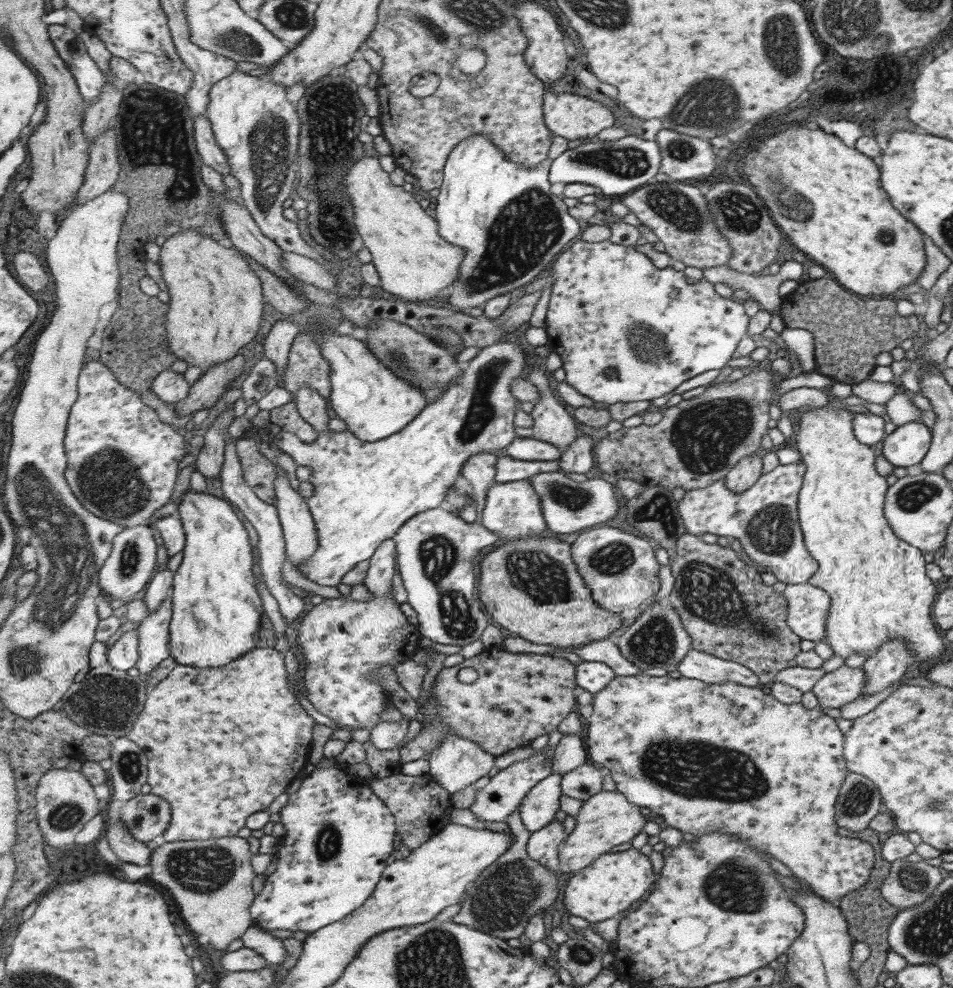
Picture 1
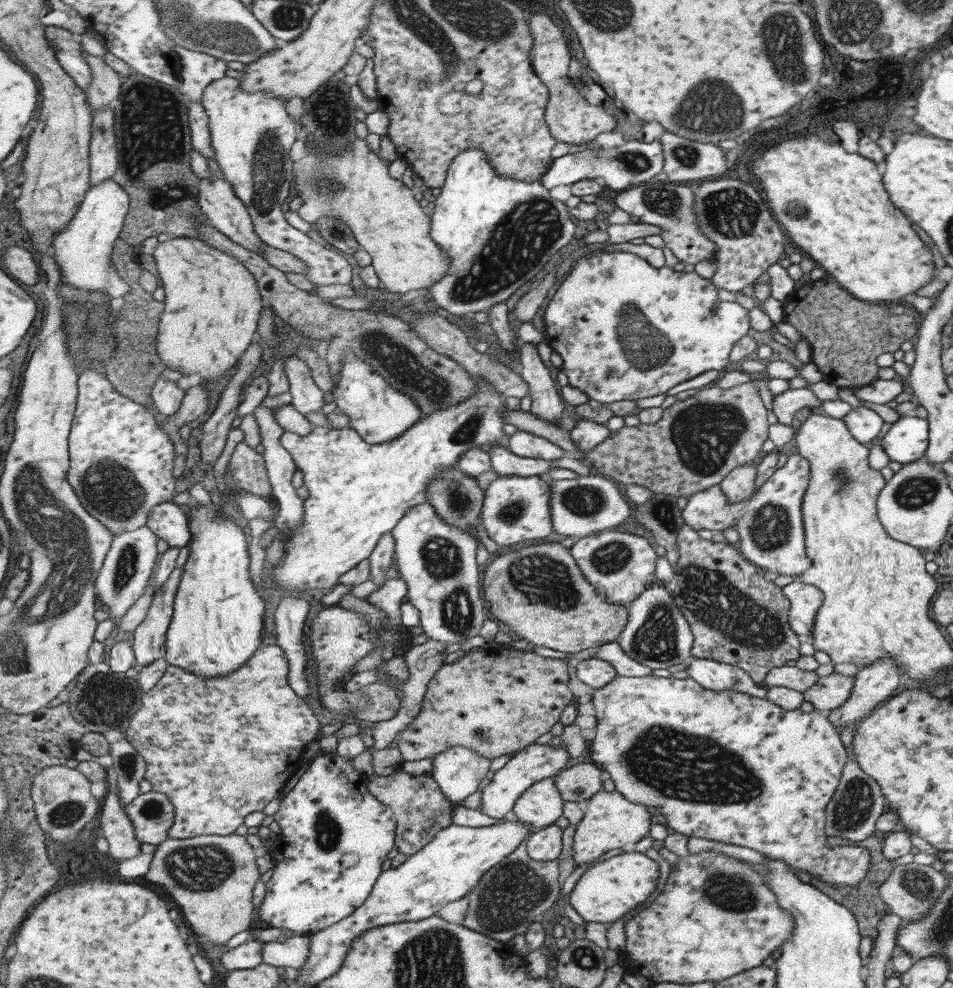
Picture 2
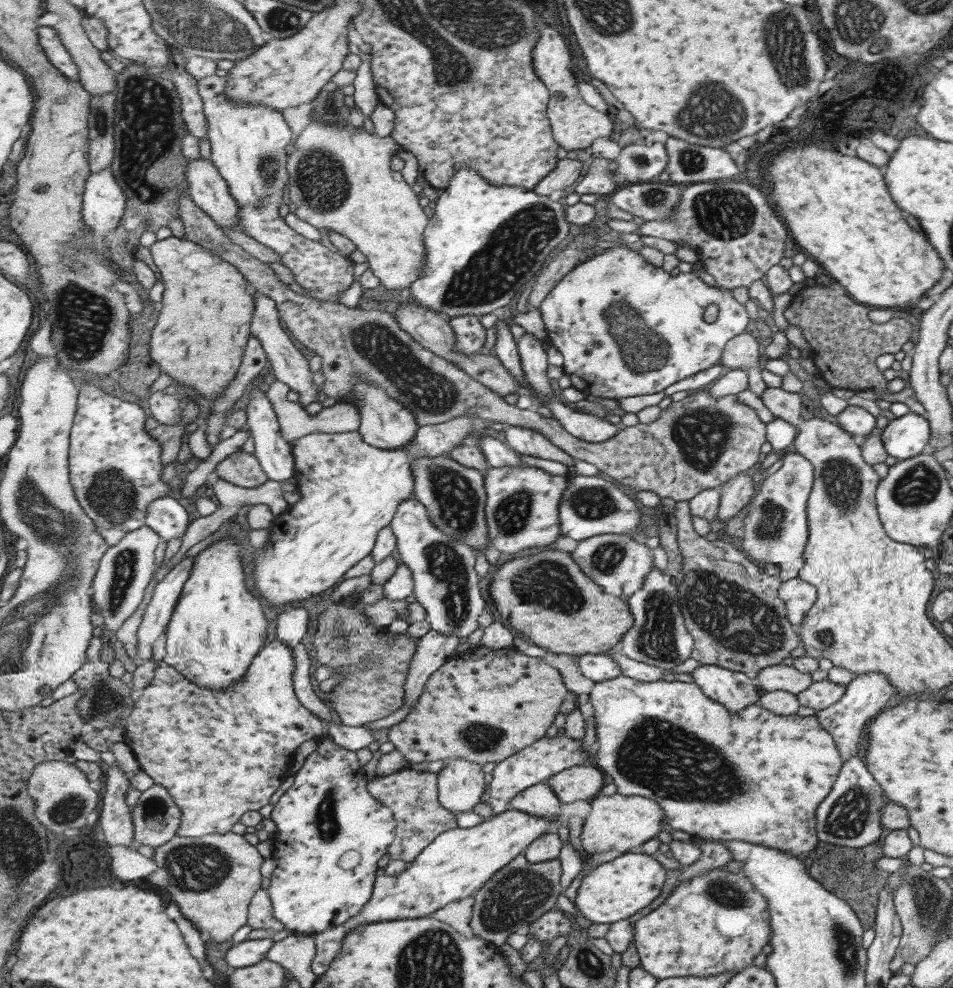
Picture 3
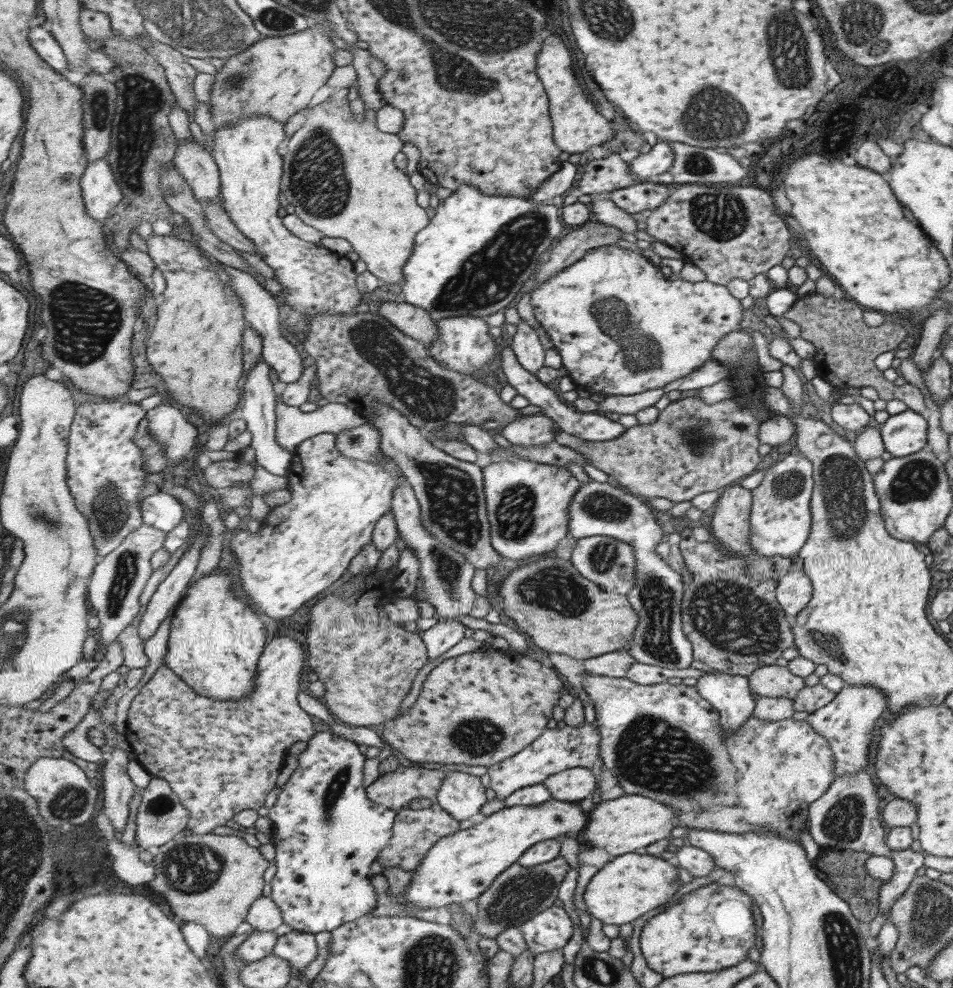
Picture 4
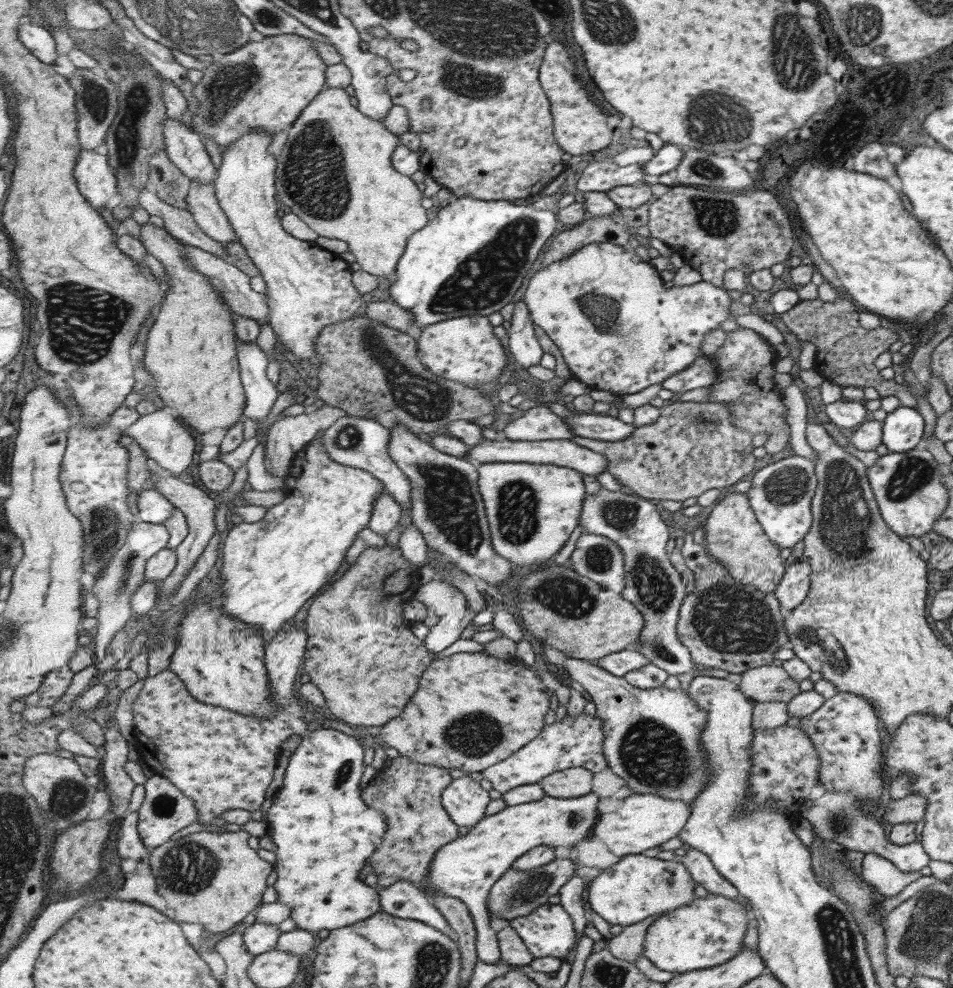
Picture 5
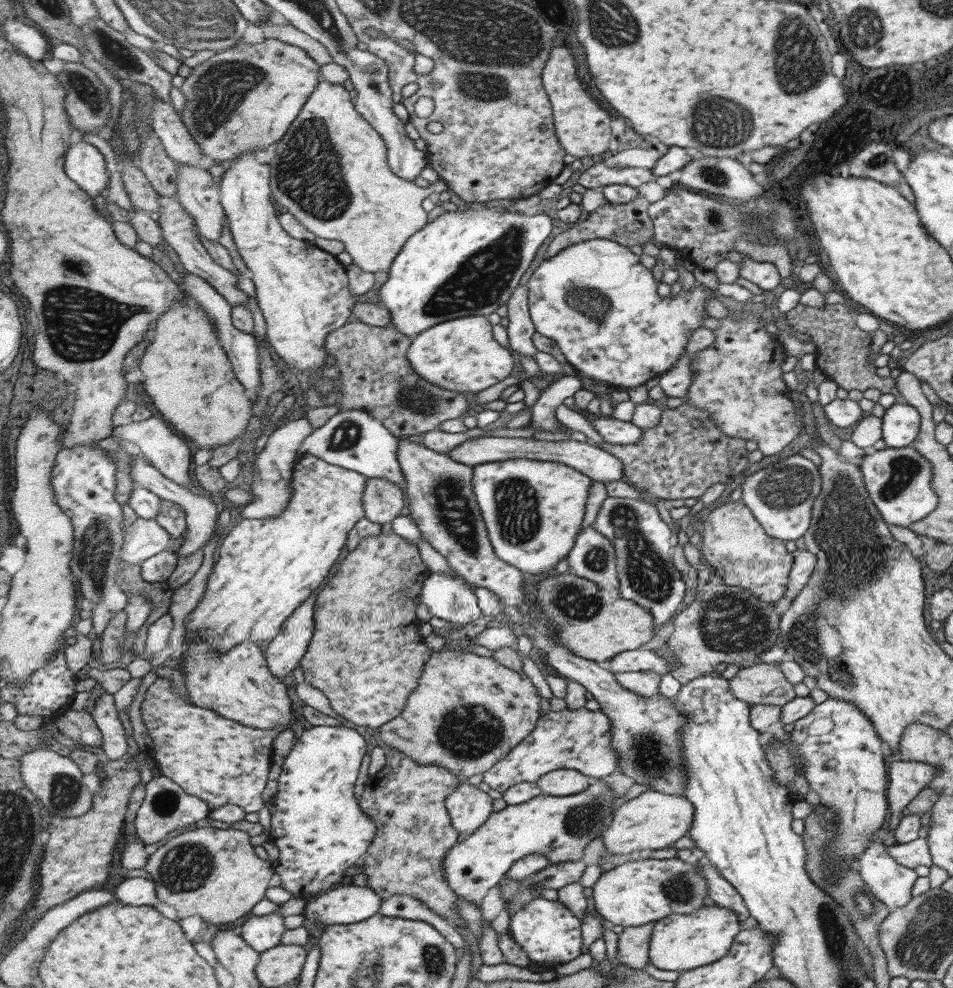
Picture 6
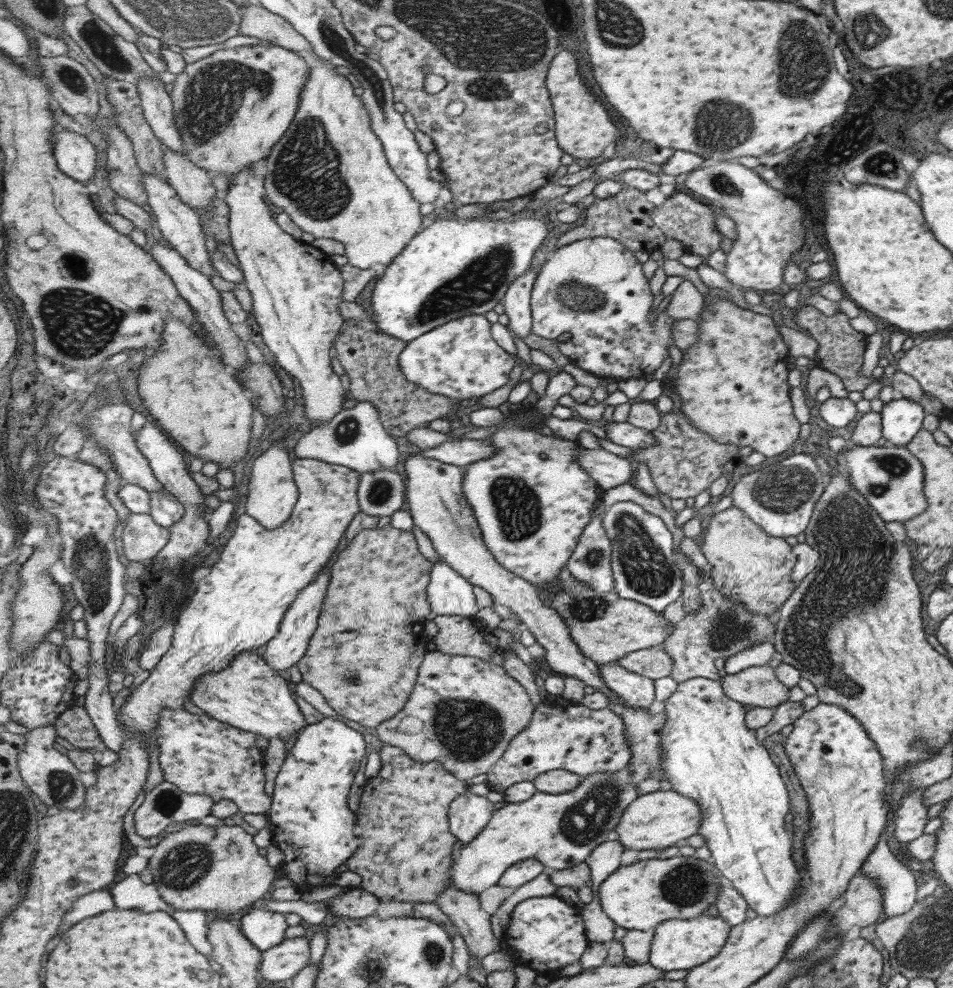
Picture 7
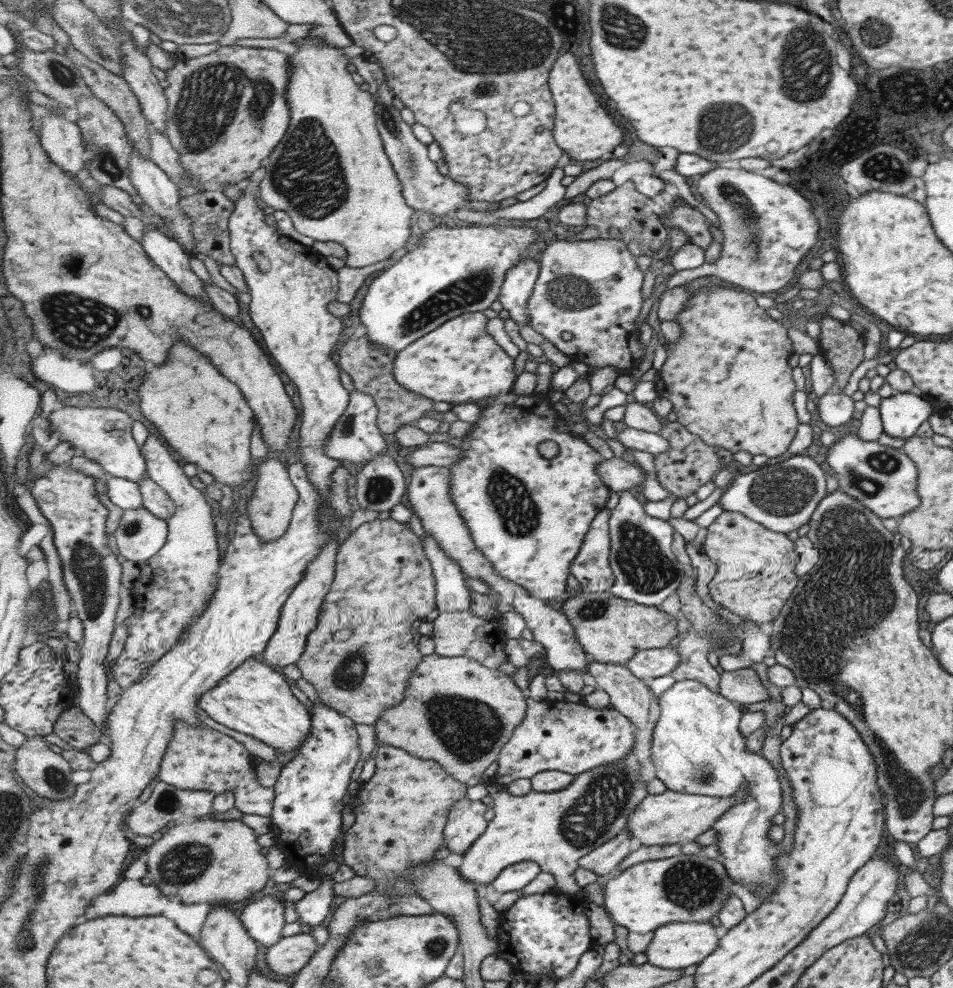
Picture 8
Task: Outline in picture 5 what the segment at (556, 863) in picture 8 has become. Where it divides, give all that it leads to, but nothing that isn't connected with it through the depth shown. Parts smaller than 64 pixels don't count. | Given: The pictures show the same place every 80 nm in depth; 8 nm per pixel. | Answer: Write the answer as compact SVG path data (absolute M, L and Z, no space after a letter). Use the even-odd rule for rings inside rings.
M591 791L582 797L577 798L555 798L549 795L539 800L523 804L506 806L502 811L494 815L486 816L477 826L474 826L466 835L460 836L457 840L446 844L435 855L428 881L428 890L425 894L443 893L450 897L460 898L467 903L469 910L476 921L478 958L486 964L497 965L502 960L502 953L499 944L499 927L492 924L491 914L488 910L488 898L490 897L493 885L503 878L503 875L513 868L513 862L519 860L523 854L537 846L550 846L561 848L578 845L582 840L592 836L595 825L600 821L599 802L601 797L595 791Z

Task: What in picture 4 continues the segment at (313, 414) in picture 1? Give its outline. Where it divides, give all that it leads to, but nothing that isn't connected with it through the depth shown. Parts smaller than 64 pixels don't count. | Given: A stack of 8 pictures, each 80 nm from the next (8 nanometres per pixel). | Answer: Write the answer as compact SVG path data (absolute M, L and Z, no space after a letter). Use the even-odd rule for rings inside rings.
M222 264L222 266L226 268L226 271L231 275L231 279L233 279L232 288L234 288L234 291L241 297L248 324L254 329L257 329L263 337L263 358L265 358L271 368L276 372L277 378L280 381L285 383L297 382L297 380L303 376L303 358L301 358L301 352L297 350L299 346L293 346L293 344L283 336L280 310L276 297L268 291L265 291L251 274L245 274L245 271L230 267L226 264Z

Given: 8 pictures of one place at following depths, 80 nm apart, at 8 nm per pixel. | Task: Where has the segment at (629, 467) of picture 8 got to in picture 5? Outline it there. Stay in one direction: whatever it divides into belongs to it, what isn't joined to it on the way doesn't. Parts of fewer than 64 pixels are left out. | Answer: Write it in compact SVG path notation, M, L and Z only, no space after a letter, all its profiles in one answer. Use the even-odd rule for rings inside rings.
M498 437L495 440L485 439L483 442L471 447L466 454L469 461L478 463L496 462L526 462L539 464L552 464L557 467L567 467L581 472L584 476L599 477L601 473L608 470L608 458L590 448L582 447L571 439L565 440L544 440L544 441L516 441L505 437Z

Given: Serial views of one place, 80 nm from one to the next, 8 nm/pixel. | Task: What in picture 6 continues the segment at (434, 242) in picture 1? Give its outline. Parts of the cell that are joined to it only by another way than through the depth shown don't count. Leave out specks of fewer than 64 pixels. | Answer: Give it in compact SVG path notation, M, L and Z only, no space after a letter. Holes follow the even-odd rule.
M323 76L299 113L295 126L291 126L287 138L282 140L270 162L272 197L317 237L344 242L352 262L373 274L381 270L389 272L406 242L429 224L423 198L429 198L432 192L450 191L440 177L424 188L393 174L383 135L357 110L351 92L343 84L333 84Z

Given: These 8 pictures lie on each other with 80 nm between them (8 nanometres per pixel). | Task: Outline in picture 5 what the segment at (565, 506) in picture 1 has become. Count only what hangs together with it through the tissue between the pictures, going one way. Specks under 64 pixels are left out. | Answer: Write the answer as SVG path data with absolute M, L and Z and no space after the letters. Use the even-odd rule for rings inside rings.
M601 488L597 495L587 494L583 501L583 513L579 524L583 526L583 532L597 533L613 539L626 552L626 588L621 593L638 606L646 619L637 649L651 664L671 675L695 675L698 671L695 669L694 659L678 634L682 606L689 594L682 573L667 553L667 544L673 538L674 532L661 518L660 511L654 500Z

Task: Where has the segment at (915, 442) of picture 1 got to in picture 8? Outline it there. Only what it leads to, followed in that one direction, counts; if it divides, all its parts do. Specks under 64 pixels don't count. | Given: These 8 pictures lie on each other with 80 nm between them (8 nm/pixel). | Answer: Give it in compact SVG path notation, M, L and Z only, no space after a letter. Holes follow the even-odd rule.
M894 392L878 405L882 432L893 438L909 439L933 413L930 403L916 392Z

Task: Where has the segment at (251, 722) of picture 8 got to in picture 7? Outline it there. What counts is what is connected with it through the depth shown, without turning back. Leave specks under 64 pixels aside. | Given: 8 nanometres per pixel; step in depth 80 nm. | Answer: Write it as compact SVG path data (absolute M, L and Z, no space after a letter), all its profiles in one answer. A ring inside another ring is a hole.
M242 652L225 670L204 674L191 690L190 700L204 712L221 722L241 730L259 734L269 741L273 738L291 738L304 729L307 720L293 698L287 680L255 652Z

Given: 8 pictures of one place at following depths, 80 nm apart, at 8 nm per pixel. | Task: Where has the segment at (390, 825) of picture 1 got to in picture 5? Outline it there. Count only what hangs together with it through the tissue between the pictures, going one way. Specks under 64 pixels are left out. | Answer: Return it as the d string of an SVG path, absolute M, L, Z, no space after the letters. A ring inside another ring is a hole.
M332 727L311 731L309 734L302 737L301 744L295 751L295 754L293 754L291 763L289 763L287 767L283 786L273 797L273 803L268 809L266 815L268 834L277 846L277 850L275 851L275 871L277 879L274 886L279 893L279 901L292 906L291 917L295 919L300 929L315 933L322 930L340 929L349 925L354 925L357 922L365 921L367 918L370 919L374 914L382 910L381 892L377 888L369 886L365 880L359 879L359 870L361 870L365 864L369 864L370 856L377 852L379 845L385 840L387 827L389 826L387 815L384 814L382 810L371 808L369 803L363 799L363 790L359 789L361 776L363 776L363 772L365 772L365 762L363 762L363 758L365 758L365 748L363 748L363 744L361 744L357 738L353 738L353 736L349 736L349 734L340 732Z

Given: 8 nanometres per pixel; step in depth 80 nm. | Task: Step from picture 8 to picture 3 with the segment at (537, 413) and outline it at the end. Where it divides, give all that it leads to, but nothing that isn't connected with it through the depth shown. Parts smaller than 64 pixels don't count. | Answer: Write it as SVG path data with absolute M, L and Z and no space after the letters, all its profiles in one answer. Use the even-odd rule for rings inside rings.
M473 315L449 318L456 334L454 350L463 354L480 354L487 342L487 328L481 324L481 317ZM504 466L501 468L490 467L486 479L486 505L487 524L490 526L490 540L493 547L500 553L512 555L521 554L531 548L543 549L563 536L562 523L559 510L562 507L562 498L569 489L571 478L555 476L537 467Z

